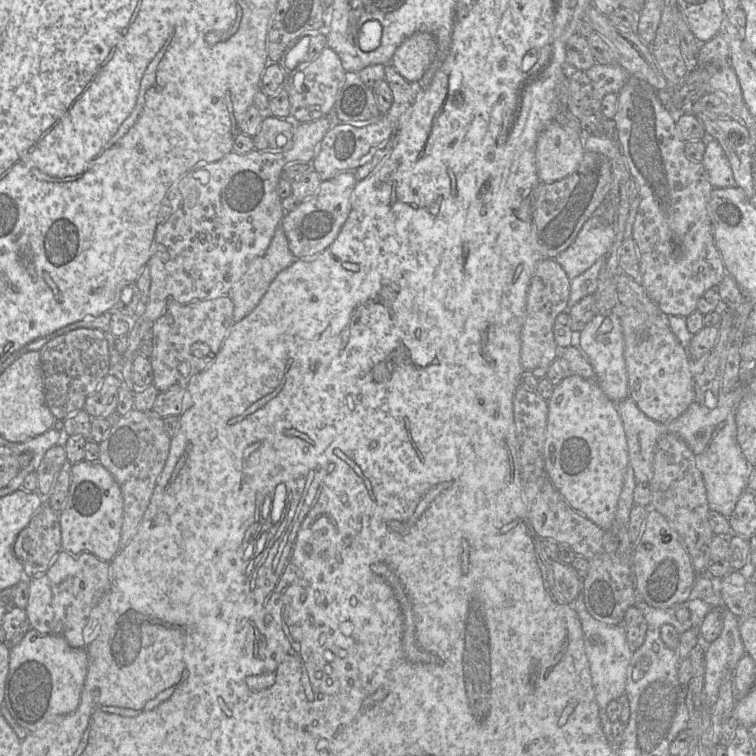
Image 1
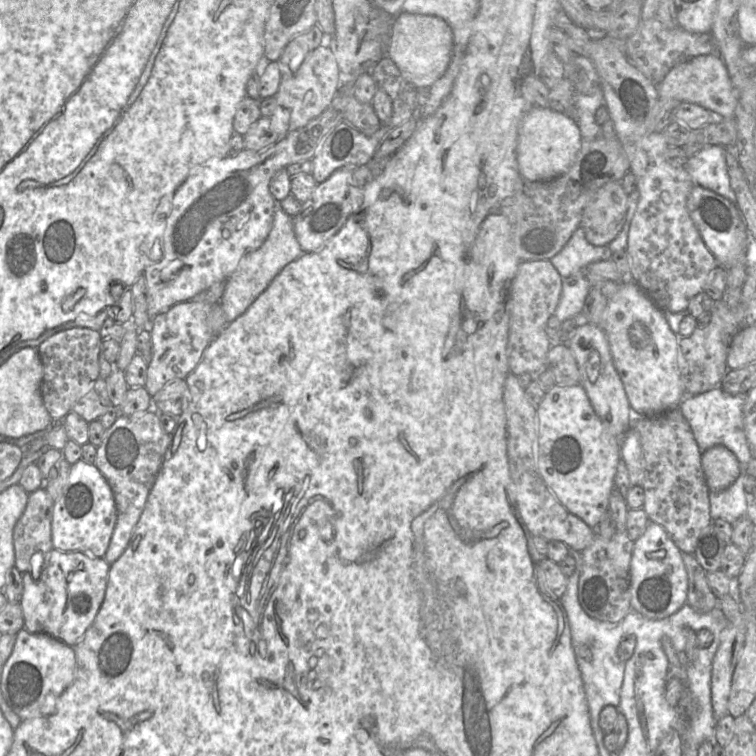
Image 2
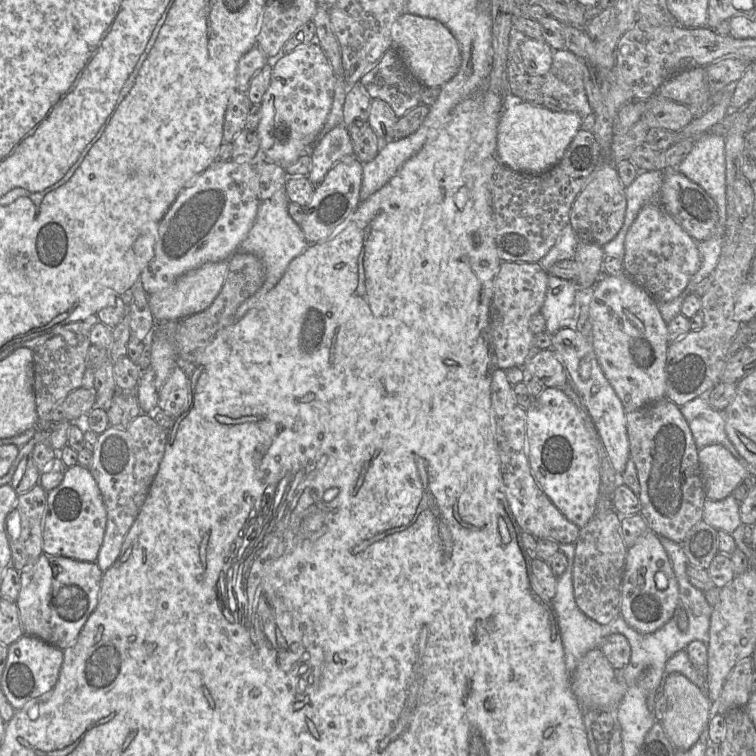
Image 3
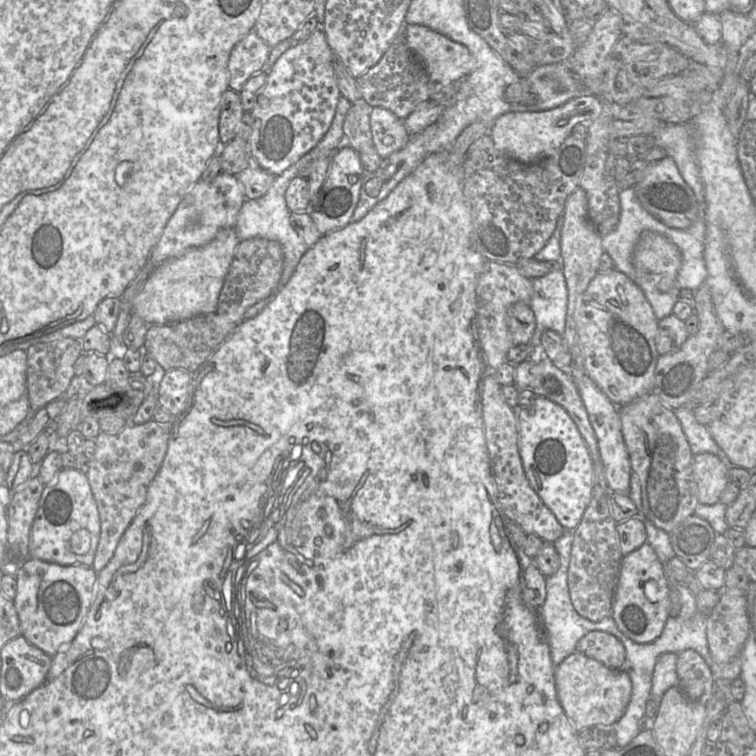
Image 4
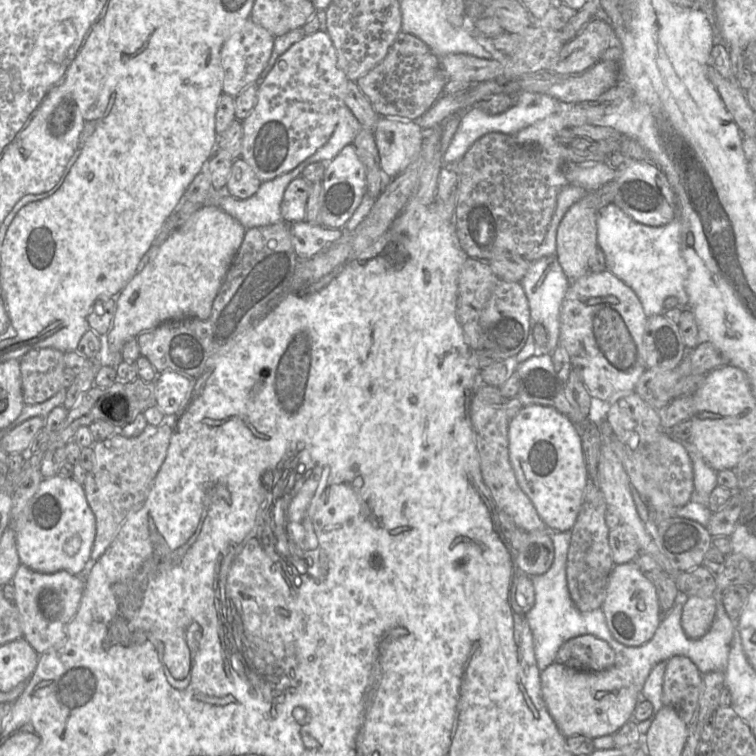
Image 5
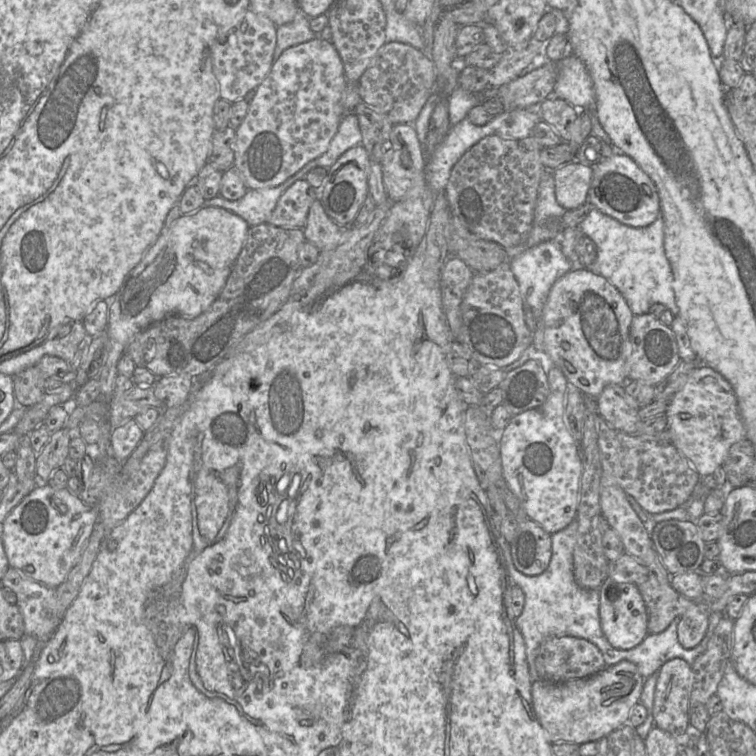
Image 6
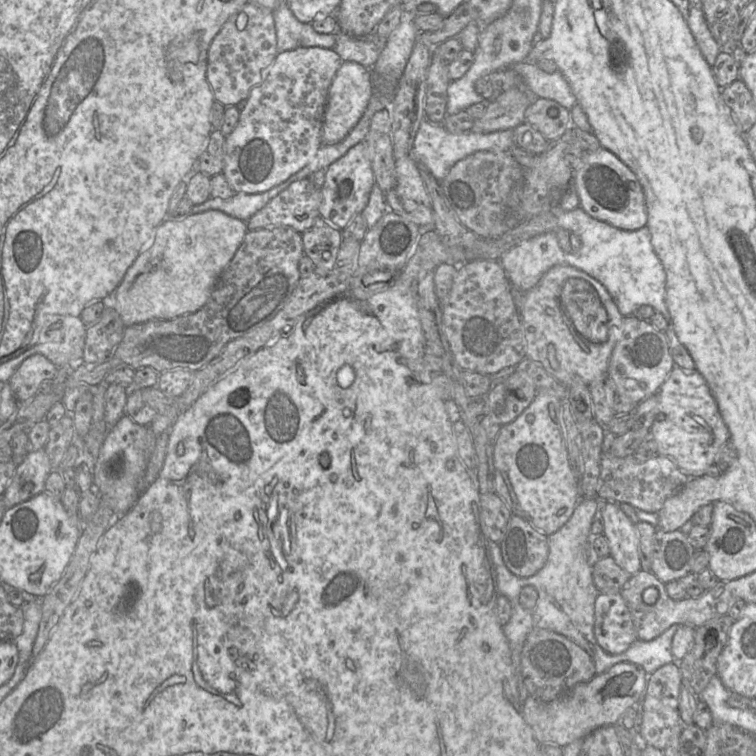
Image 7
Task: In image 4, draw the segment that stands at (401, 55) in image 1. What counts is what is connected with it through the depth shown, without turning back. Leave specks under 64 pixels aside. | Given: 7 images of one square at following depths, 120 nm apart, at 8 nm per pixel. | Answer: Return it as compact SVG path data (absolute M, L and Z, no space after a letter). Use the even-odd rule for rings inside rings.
M404 23L404 32L409 48L422 63L433 84L460 82L474 69L475 60L463 44L423 25Z

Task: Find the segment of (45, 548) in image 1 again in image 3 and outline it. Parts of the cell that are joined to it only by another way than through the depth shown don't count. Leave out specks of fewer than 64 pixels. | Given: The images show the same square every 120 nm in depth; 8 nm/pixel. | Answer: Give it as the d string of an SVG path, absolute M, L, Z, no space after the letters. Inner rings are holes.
M38 483L29 491L18 494L15 508L7 516L11 565L19 572L27 569L43 553L47 493Z

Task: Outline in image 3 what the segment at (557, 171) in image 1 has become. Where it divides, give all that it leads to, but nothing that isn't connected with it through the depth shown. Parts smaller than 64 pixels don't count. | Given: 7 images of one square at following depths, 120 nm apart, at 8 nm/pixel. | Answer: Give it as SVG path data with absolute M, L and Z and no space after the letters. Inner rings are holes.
M521 99L503 109L497 130L496 156L506 166L523 174L541 174L554 167L580 130L583 119L576 112L552 111Z

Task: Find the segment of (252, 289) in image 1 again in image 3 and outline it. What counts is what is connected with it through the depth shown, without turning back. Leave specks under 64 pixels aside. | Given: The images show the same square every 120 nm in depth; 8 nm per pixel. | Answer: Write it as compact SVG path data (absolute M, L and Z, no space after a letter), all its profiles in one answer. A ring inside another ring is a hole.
M286 185L278 189L271 198L261 201L254 223L239 246L239 252L253 254L262 262L265 270L265 280L257 292L237 308L234 315L235 320L239 320L251 305L260 301L272 286L276 286L290 262L310 245L301 227L292 219L288 212L289 202L290 200L286 194Z

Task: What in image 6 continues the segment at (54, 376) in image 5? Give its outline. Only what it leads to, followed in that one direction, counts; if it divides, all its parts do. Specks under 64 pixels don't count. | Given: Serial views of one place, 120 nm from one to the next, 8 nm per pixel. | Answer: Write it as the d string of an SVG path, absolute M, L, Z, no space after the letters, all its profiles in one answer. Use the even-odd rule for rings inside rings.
M30 366L13 377L16 405L30 407L38 403L45 394L46 378L37 366Z

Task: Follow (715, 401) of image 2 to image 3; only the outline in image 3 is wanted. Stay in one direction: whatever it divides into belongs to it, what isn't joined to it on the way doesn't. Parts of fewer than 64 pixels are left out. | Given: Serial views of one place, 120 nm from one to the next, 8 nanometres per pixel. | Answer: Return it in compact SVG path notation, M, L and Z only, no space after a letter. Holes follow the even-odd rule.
M705 396L681 405L680 411L687 421L698 449L711 444L721 444L745 467L748 462L738 453L725 432L725 414L710 406Z

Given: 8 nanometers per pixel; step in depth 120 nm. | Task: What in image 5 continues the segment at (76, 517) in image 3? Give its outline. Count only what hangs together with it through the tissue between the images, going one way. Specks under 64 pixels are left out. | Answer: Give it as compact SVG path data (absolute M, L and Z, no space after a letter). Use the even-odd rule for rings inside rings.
M55 475L39 484L19 517L10 526L16 535L22 565L40 573L61 570L73 575L86 573L96 535L96 519L87 502L84 488L70 478Z

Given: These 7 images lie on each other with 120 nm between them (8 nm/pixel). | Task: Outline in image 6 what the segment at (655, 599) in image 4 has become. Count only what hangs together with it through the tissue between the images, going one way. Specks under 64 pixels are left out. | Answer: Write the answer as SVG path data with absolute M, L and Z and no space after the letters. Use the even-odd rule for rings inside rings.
M607 577L599 589L599 617L602 632L616 649L632 649L648 635L647 610L636 584L621 583Z

